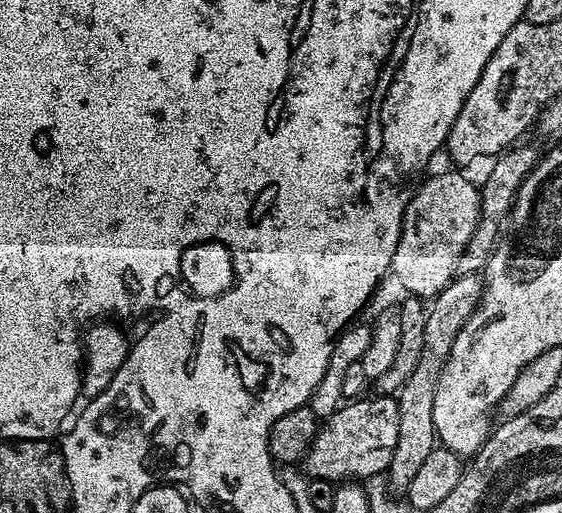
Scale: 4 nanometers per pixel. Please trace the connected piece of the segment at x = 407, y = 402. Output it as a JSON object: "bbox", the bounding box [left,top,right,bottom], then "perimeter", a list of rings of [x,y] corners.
{"bbox":[386,273,484,490],"perimeter":[[[460,273],[453,277],[452,282],[438,296],[431,298],[427,306],[426,335],[422,342],[422,355],[418,355],[418,367],[414,367],[410,379],[406,379],[400,392],[395,394],[398,403],[398,444],[394,447],[394,459],[390,459],[386,474],[388,484],[393,490],[408,490],[415,473],[422,468],[423,461],[430,456],[432,449],[437,448],[438,438],[434,427],[434,391],[438,391],[438,379],[442,375],[442,367],[446,367],[446,359],[450,359],[450,347],[454,347],[454,339],[458,339],[458,331],[462,331],[466,319],[474,315],[483,294],[484,278],[480,273]]]}

